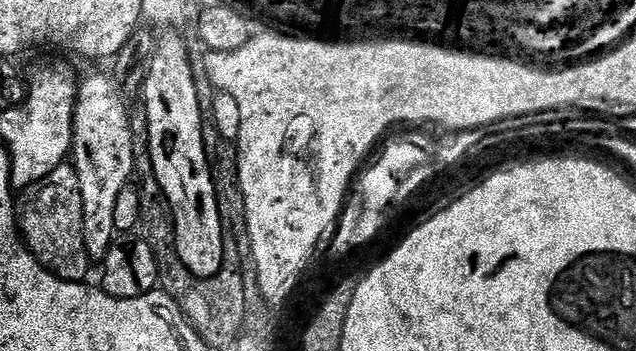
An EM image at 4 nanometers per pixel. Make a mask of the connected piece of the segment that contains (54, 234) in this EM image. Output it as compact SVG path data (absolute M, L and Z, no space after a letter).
M61 166L43 183L25 189L23 196L25 201L20 204L20 235L30 253L61 280L85 281L90 272L90 256L86 253L88 241L82 230L82 195L78 173L73 167Z

